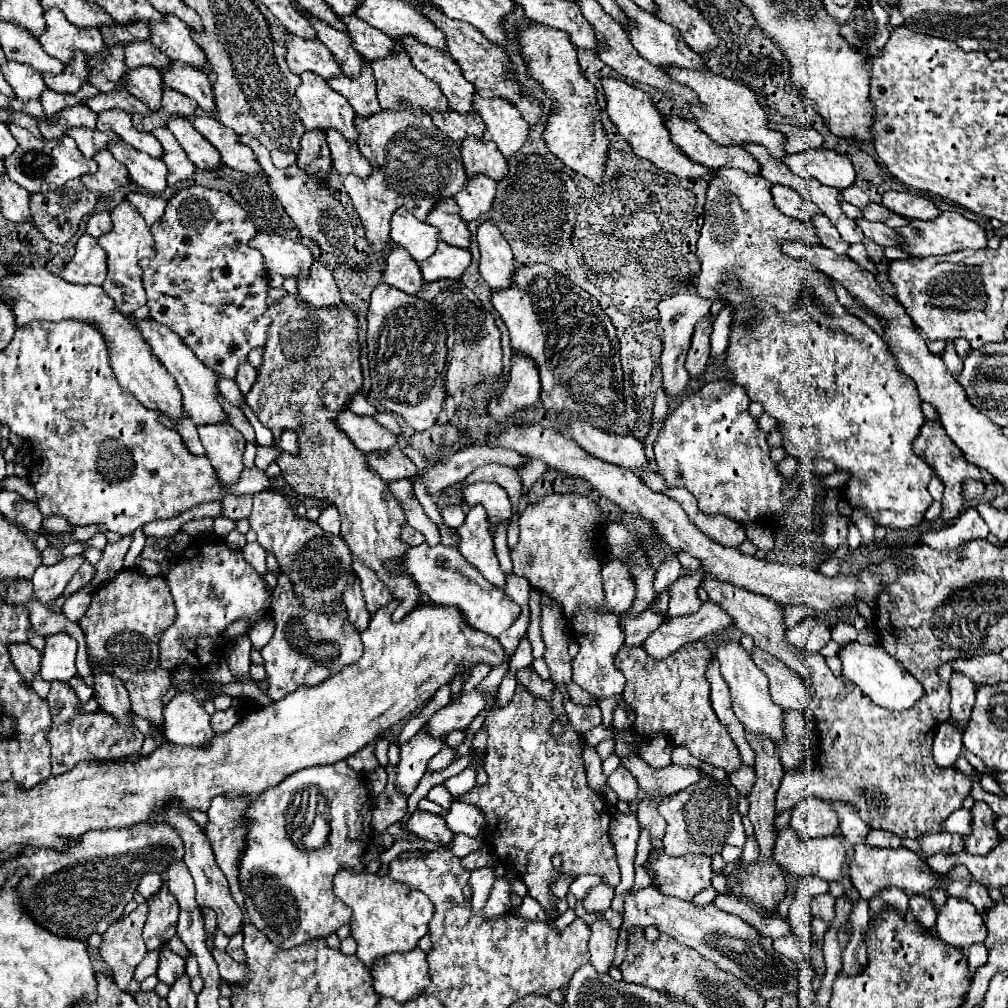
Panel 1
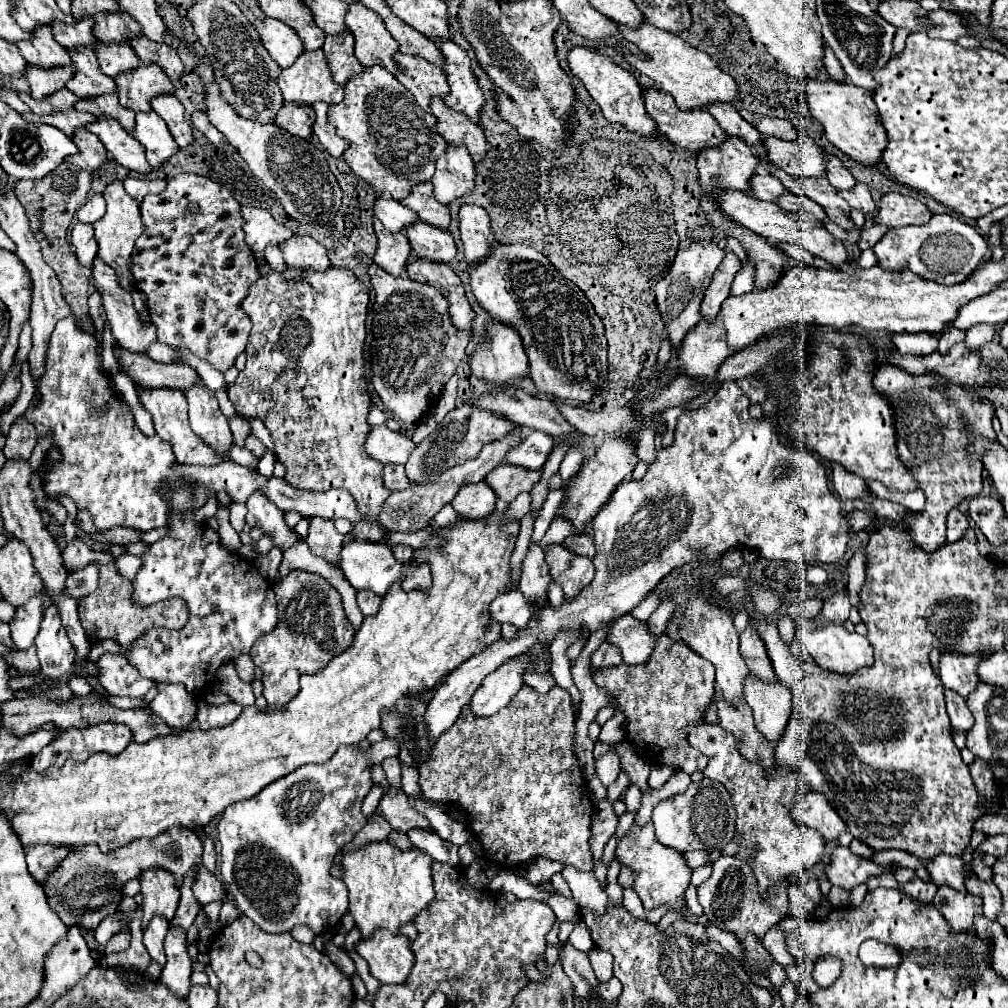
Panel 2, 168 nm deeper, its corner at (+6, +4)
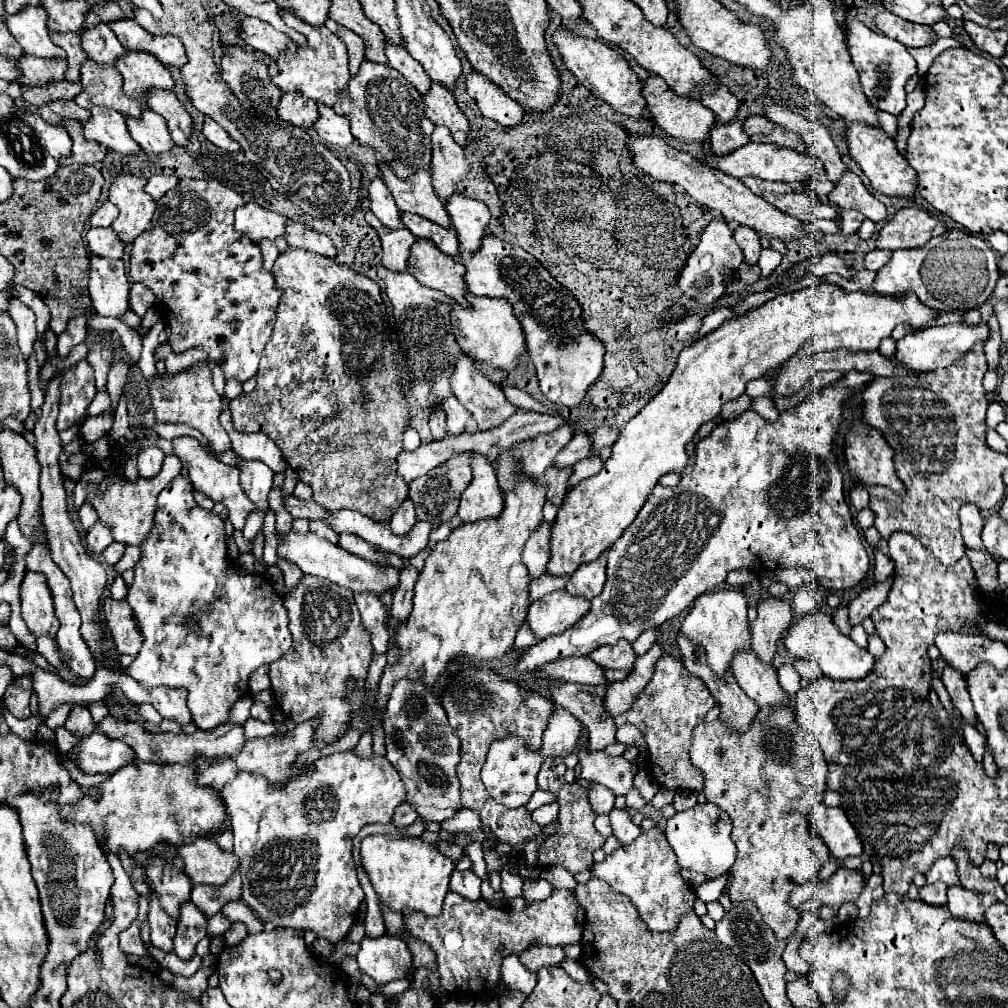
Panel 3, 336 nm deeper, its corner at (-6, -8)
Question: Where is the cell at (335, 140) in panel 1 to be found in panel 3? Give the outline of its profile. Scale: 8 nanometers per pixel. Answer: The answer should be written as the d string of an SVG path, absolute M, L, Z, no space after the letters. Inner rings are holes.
M318 104L318 112L320 112L320 118L314 124L314 130L318 132L318 136L332 146L348 148L354 142L350 134L350 120L346 116L338 116L332 108L322 104Z

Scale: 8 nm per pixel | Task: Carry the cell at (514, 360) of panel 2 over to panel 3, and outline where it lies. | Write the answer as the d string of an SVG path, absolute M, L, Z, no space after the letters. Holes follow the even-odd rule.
M466 294L468 302L472 304L470 310L454 304L454 318L452 318L452 334L456 336L460 348L470 354L480 366L500 368L500 370L516 370L518 360L526 354L526 338L522 332L520 322L512 314L512 306L498 298L478 298L474 294Z

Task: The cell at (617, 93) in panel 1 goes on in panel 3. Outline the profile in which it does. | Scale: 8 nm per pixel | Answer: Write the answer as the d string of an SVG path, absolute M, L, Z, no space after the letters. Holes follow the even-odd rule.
M556 30L554 32L554 42L562 54L562 60L566 64L566 68L600 100L604 100L606 104L610 104L616 112L626 114L630 118L648 118L646 112L646 100L642 96L642 82L638 80L638 76L630 70L628 62L624 60L622 54L618 54L614 48L610 48L608 44L600 42L600 40L592 40L592 38L580 38L580 36L572 36L566 30Z

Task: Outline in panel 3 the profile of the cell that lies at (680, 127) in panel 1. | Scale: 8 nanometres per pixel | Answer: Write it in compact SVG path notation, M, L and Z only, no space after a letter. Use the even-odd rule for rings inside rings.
M652 74L648 76L648 80L644 80L642 94L646 98L650 116L666 132L666 136L682 140L684 144L710 140L710 130L716 126L716 118L714 118L714 114L710 114L710 110L706 110L706 106L702 106L700 102L694 102L694 100L688 100L688 98L678 98L662 78L652 76Z

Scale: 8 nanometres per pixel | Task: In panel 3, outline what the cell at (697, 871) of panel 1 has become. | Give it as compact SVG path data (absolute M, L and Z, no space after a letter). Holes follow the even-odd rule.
M658 826L642 832L630 846L618 848L614 854L606 856L604 862L594 864L590 870L596 878L608 882L616 892L628 896L652 932L676 930L680 918L686 912L692 912L694 902L698 900L694 888L680 876L676 854L670 850L664 832Z

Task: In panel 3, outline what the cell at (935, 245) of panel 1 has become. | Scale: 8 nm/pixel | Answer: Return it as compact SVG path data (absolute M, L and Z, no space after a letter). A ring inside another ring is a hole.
M952 228L940 236L934 236L922 248L894 250L890 262L878 270L872 288L880 294L914 292L922 304L934 306L934 310L970 310L974 304L982 304L998 282L998 254L988 242L970 232Z

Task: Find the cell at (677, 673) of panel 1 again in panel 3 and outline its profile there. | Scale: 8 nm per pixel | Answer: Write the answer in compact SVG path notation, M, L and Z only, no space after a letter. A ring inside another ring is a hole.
M664 654L656 662L656 670L652 680L646 688L638 694L632 702L628 712L622 712L614 718L618 726L634 724L646 744L648 744L648 758L654 762L656 772L654 778L660 786L670 790L692 790L700 792L704 788L704 774L690 762L690 744L692 744L692 730L704 720L706 712L714 706L712 694L706 690L706 684L692 676L680 658Z

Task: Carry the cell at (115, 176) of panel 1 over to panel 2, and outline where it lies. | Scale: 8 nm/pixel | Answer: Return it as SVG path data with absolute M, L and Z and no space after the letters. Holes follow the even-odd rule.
M78 128L74 130L72 142L78 146L78 154L70 156L68 162L80 166L82 170L94 172L100 164L104 164L108 160L106 148L102 146L102 142L98 138L94 138L94 134L90 134L86 128Z

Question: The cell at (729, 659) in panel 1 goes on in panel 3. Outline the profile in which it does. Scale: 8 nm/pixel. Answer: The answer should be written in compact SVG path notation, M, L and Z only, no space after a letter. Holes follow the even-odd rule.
M718 590L700 594L682 624L682 634L696 646L704 648L708 666L716 672L718 678L726 678L736 654L742 650L752 650L752 634L746 618L744 594L738 590Z

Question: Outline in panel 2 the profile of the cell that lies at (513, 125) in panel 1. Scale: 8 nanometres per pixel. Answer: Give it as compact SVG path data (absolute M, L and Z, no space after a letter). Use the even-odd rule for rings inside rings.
M452 40L434 42L444 60L446 60L446 82L450 92L444 96L444 102L458 112L464 112L472 122L478 122L478 112L484 104L484 94L476 82L476 76L470 70L468 54L456 46Z

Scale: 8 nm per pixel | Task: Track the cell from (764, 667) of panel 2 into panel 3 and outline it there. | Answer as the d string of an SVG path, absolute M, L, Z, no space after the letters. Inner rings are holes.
M766 598L758 606L758 618L750 624L752 630L752 648L760 662L766 662L772 666L774 654L776 654L776 642L784 628L788 628L788 622L792 622L792 608L790 604Z

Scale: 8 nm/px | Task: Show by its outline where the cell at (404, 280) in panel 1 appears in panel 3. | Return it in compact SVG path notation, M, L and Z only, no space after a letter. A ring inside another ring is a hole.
M372 212L366 214L366 222L378 232L380 242L382 242L382 266L386 266L392 272L404 272L408 268L408 258L410 258L410 248L416 242L414 234L410 234L410 230L402 228L402 230L388 230L386 226L382 226L378 222L378 218L374 218Z

